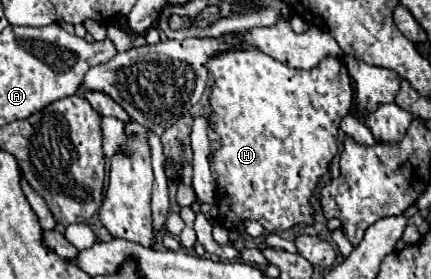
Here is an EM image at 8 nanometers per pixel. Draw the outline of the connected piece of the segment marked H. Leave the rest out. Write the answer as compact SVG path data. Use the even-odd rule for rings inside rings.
M234 49L212 57L208 69L214 75L208 125L220 137L220 147L210 159L210 169L218 183L218 223L240 231L240 239L246 235L246 221L258 221L268 233L282 233L294 225L312 225L314 209L310 199L338 155L338 123L352 105L346 63L336 57L324 57L312 69L292 69L256 49Z

